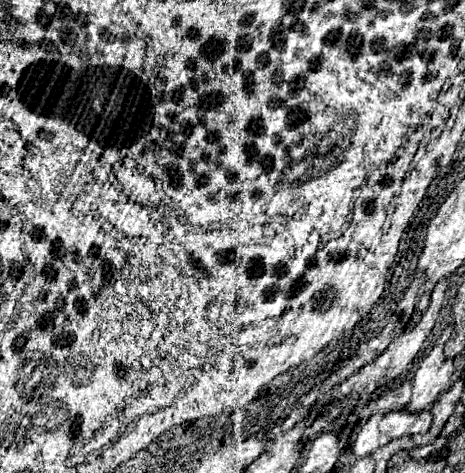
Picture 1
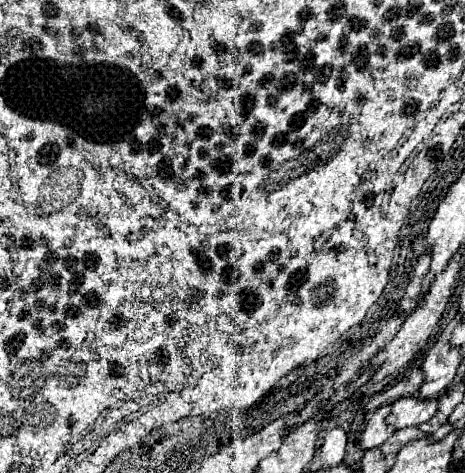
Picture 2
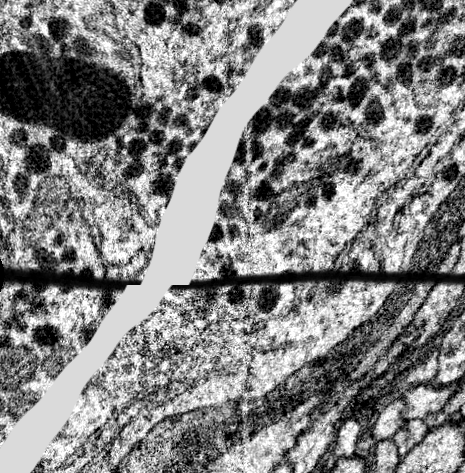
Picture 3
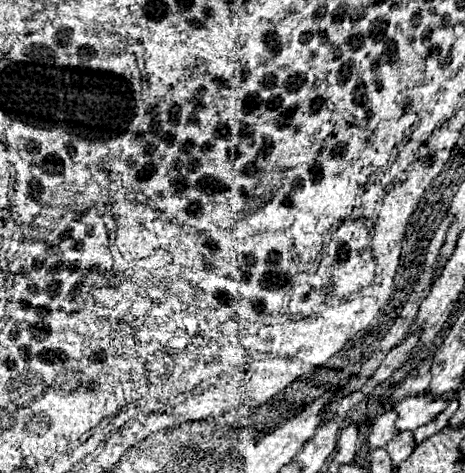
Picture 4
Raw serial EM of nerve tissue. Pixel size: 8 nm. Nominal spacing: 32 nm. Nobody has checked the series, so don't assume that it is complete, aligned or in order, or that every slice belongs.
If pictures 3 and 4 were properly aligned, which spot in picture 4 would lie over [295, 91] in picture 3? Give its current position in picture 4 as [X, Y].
[283, 77]

